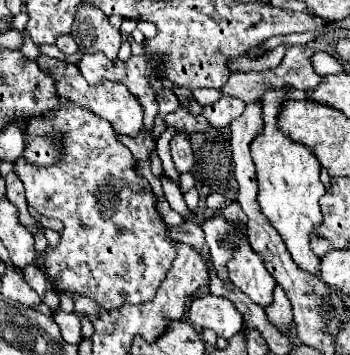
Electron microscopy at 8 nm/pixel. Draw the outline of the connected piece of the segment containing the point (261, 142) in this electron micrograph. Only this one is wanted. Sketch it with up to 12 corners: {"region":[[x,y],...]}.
{"region":[[286,88],[260,96],[250,142],[258,204],[298,268],[316,274],[316,154],[278,130]]}

